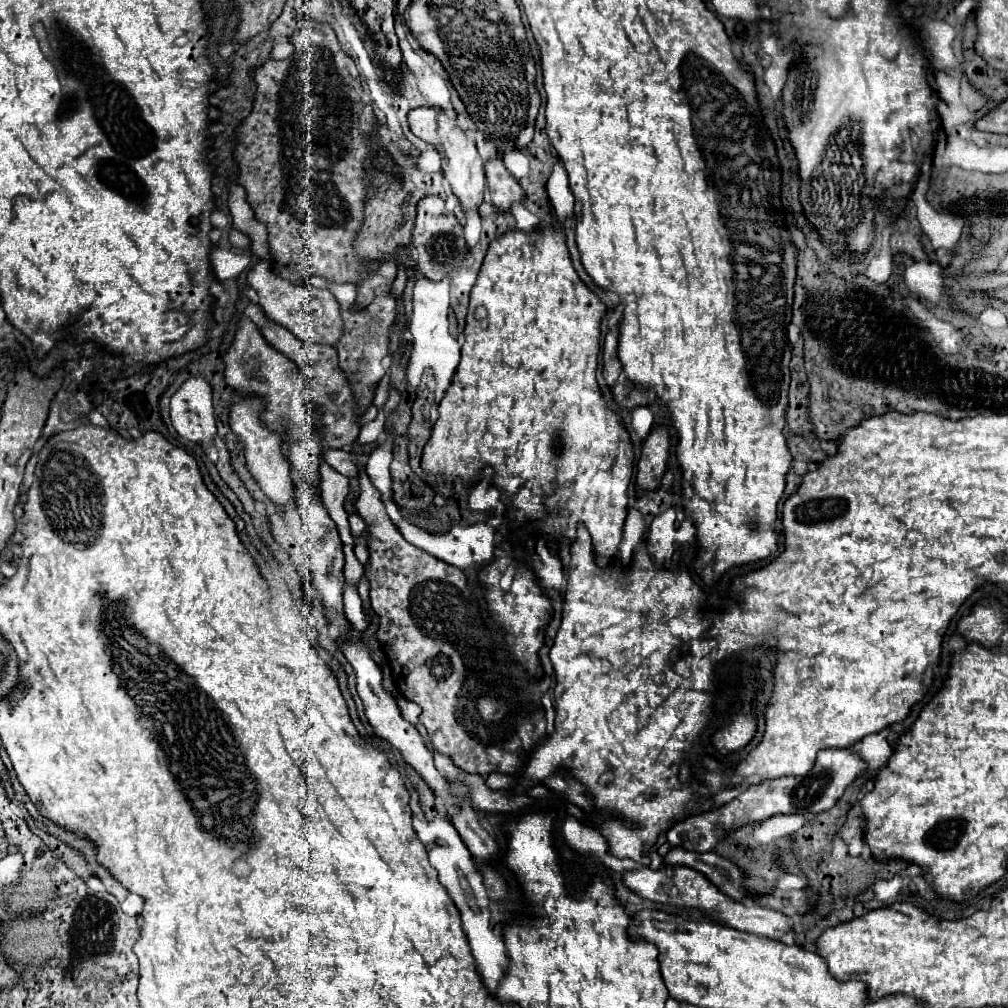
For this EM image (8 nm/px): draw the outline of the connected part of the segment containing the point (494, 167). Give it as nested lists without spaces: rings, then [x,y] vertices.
[[[491,160],[485,164],[485,172],[487,172],[487,186],[489,186],[489,196],[491,196],[491,204],[499,210],[499,212],[507,212],[511,210],[511,206],[515,202],[521,202],[525,198],[523,188],[519,186],[519,182],[507,172],[507,168],[503,166],[503,162]]]

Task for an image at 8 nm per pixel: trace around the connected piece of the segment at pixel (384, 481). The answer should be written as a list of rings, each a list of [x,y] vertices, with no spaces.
[[[387,434],[387,440],[373,450],[373,454],[369,456],[369,462],[365,466],[365,472],[369,474],[369,480],[373,482],[373,486],[381,492],[381,498],[383,502],[391,498],[391,474],[389,474],[389,464],[393,460],[393,454],[391,454],[391,442],[393,442],[393,436]]]

